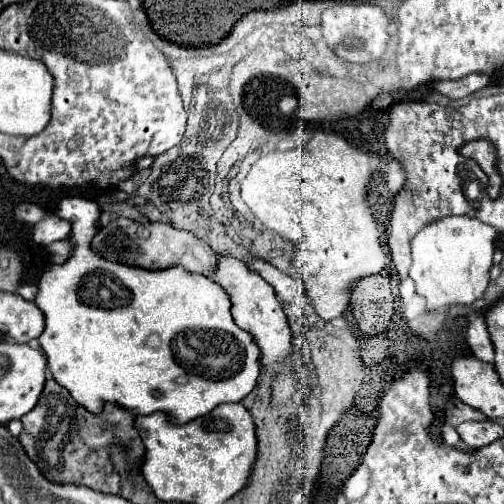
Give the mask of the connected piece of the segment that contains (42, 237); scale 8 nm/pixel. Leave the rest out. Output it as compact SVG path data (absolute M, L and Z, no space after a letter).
M47 213L39 223L33 225L33 243L49 245L53 241L63 241L69 235L69 223L53 213Z

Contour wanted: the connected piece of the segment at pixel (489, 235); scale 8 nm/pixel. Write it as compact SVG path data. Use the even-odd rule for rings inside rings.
M463 215L437 219L413 237L413 265L409 277L415 281L417 293L427 299L427 311L437 311L449 305L471 305L485 293L489 285L489 269L493 265L495 239L495 227Z

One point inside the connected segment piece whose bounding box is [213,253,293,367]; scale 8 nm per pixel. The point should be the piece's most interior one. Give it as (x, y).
(256, 309)

